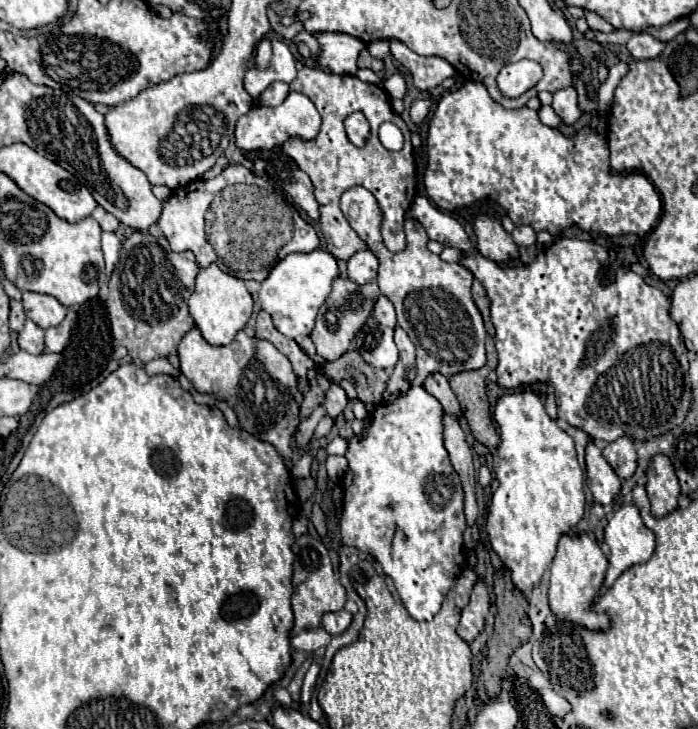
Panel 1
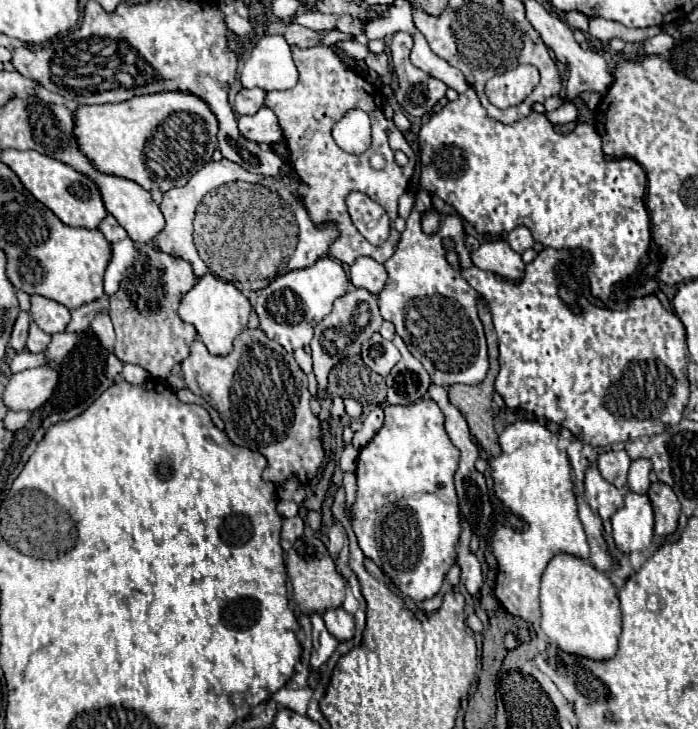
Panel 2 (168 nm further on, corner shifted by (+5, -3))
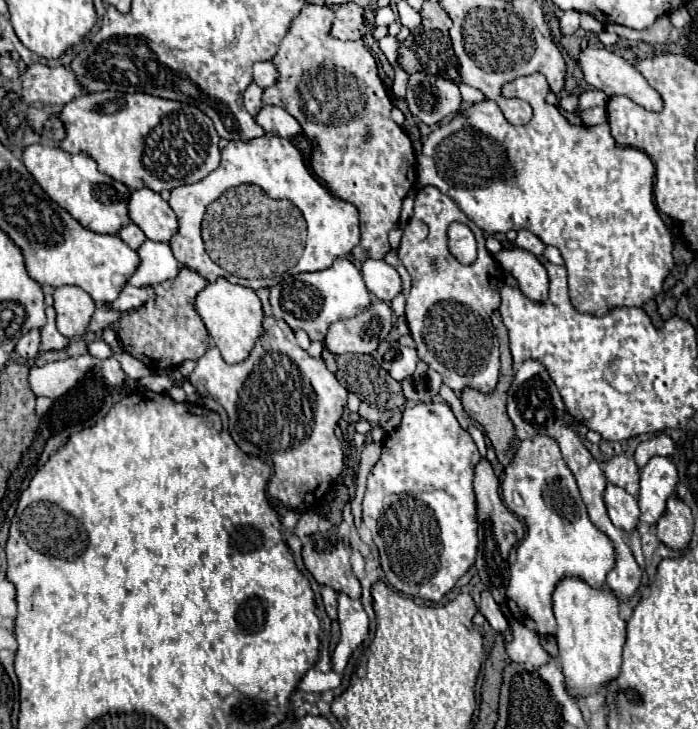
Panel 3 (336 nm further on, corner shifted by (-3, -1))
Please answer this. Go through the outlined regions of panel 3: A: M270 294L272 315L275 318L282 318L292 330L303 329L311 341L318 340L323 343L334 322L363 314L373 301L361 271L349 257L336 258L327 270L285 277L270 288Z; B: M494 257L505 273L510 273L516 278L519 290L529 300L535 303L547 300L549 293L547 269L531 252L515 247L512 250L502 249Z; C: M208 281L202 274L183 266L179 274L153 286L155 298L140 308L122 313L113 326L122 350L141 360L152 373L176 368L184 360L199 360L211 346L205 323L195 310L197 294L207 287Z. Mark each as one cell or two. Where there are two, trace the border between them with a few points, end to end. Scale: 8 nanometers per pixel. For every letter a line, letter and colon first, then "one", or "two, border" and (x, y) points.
A: one
B: one
C: one

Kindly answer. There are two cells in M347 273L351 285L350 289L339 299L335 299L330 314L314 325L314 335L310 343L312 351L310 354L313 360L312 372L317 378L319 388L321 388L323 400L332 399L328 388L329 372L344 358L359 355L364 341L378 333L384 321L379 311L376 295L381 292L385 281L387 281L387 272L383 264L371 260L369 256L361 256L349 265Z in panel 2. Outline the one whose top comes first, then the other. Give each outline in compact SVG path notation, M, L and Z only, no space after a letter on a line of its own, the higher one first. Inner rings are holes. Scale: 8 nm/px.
M369 256L357 258L349 265L347 273L352 287L363 288L372 294L379 294L387 281L387 272L383 264L371 260Z
M350 287L346 294L335 299L333 309L329 315L325 316L321 322L314 325L314 335L311 339L310 354L312 355L313 374L317 378L321 396L323 400L331 400L332 395L328 388L329 372L338 362L360 354L362 344L366 339L371 338L373 334L378 333L384 319L381 317L377 295L368 292L363 288Z

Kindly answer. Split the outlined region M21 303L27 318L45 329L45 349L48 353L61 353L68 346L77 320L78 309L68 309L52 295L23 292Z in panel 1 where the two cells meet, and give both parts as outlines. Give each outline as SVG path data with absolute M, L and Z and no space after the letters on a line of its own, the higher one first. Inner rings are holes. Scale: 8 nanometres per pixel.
M25 291L21 303L27 318L45 330L57 327L67 317L68 308L52 295Z
M68 309L67 317L57 327L50 327L45 330L45 349L48 353L61 353L68 346L71 339L71 332L77 320L78 309Z

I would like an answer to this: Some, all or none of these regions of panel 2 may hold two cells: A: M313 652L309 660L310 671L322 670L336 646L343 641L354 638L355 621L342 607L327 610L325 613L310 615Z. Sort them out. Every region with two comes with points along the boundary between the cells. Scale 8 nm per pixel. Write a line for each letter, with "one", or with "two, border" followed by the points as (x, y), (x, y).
A: two, border (322, 615), (326, 629), (340, 642)

